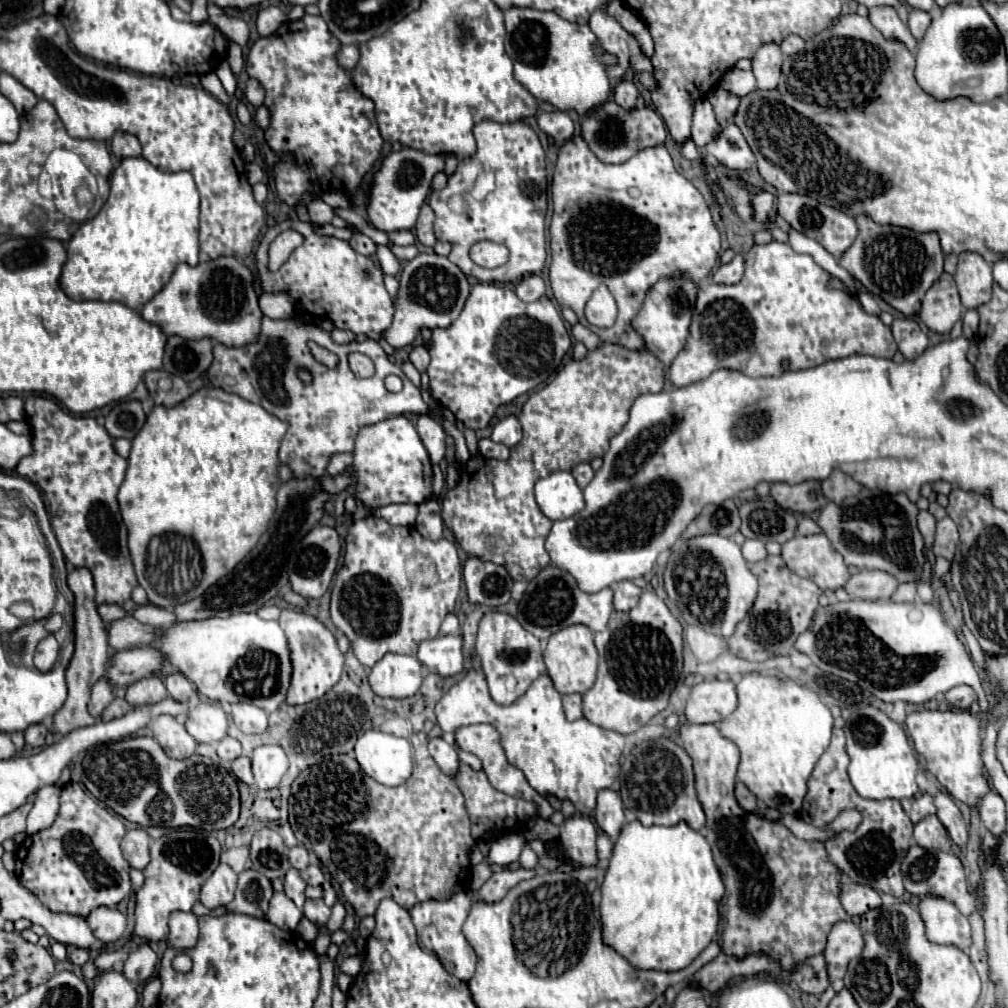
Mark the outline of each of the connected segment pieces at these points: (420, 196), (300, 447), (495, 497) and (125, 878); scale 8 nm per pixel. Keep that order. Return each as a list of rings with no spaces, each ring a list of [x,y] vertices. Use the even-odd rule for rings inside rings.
[[[403,147],[383,157],[379,171],[373,175],[373,185],[369,189],[367,199],[367,215],[371,223],[385,233],[413,229],[419,209],[431,191],[431,181],[435,173],[443,171],[443,165],[445,165],[443,155],[427,155],[411,147]]]
[[[263,317],[261,333],[257,335],[257,343],[243,347],[227,347],[223,343],[215,345],[215,359],[207,371],[209,381],[215,387],[223,387],[225,391],[237,393],[251,403],[263,405],[281,421],[289,423],[289,429],[281,441],[279,459],[287,463],[293,475],[325,475],[327,463],[337,453],[353,453],[357,431],[365,425],[375,425],[393,415],[405,413],[427,413],[427,403],[421,399],[421,391],[403,375],[399,365],[391,363],[381,349],[381,345],[373,339],[367,341],[351,341],[351,343],[335,343],[331,333],[313,323],[297,323],[293,317],[271,319]],[[307,339],[317,345],[329,349],[339,355],[339,365],[335,369],[325,367],[315,361],[311,351],[307,349]],[[351,351],[363,353],[371,357],[375,363],[373,377],[357,377],[349,365],[347,355]],[[251,355],[251,359],[249,359]],[[299,369],[311,373],[311,383],[303,383],[297,375]],[[399,375],[403,381],[401,393],[391,393],[385,389],[385,377]]]
[[[603,343],[583,361],[567,363],[541,391],[531,393],[519,415],[523,439],[511,449],[507,461],[471,457],[459,485],[443,499],[443,523],[453,531],[467,555],[479,555],[507,567],[513,581],[531,581],[549,565],[545,539],[553,521],[547,519],[533,495],[537,477],[553,471],[571,471],[583,461],[593,461],[609,451],[609,441],[629,419],[629,409],[639,395],[659,393],[665,385],[663,363],[649,351],[627,351]]]
[[[69,781],[61,789],[61,807],[57,819],[51,827],[27,837],[19,853],[15,855],[15,875],[23,887],[35,893],[43,905],[51,907],[51,911],[63,911],[71,915],[87,917],[95,907],[107,905],[115,907],[121,899],[131,893],[131,879],[129,879],[129,863],[121,855],[119,843],[126,831],[135,824],[127,821],[115,813],[105,803],[96,799],[80,783]]]

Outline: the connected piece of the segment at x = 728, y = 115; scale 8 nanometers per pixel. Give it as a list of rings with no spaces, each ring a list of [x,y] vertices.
[[[715,87],[715,91],[711,91],[711,95],[707,95],[707,99],[713,105],[717,119],[723,123],[729,123],[739,107],[739,99],[735,99],[735,95],[727,95],[727,91],[723,91],[723,87]]]

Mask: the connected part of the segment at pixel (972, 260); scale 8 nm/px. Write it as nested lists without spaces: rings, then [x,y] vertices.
[[[959,253],[959,265],[955,271],[957,289],[965,309],[977,309],[991,299],[991,265],[979,253]]]

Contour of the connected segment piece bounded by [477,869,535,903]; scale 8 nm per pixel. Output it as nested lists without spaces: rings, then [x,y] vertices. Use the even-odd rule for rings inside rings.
[[[503,869],[499,873],[493,873],[477,891],[477,899],[483,903],[497,903],[507,895],[511,887],[515,887],[523,879],[531,879],[533,875],[535,875],[533,869],[517,869],[517,871]]]

